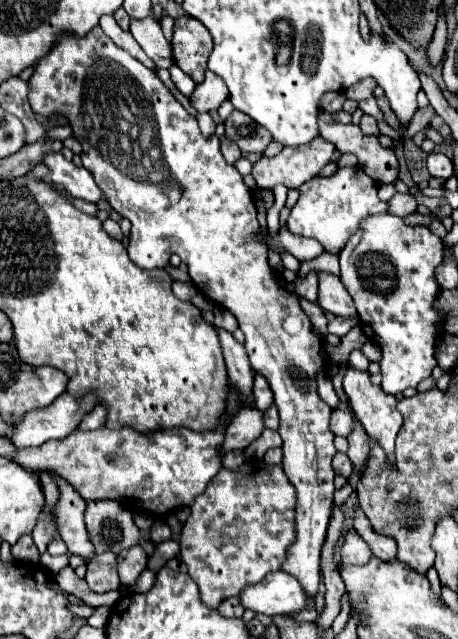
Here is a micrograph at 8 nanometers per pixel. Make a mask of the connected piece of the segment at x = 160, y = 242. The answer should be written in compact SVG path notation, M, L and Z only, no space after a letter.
M97 26L87 38L73 34L61 36L53 50L39 60L29 78L29 104L35 114L61 114L71 122L73 136L81 142L83 166L93 174L105 200L115 212L131 222L129 258L145 270L165 268L171 254L179 254L189 264L189 276L197 290L209 300L227 308L239 322L245 334L245 350L251 368L263 374L275 394L279 408L279 434L283 438L283 470L291 484L295 484L295 540L287 548L283 572L295 576L305 590L307 606L289 616L297 622L315 622L315 596L319 592L319 556L327 536L333 506L333 478L331 458L337 454L333 434L329 432L331 408L317 396L315 374L325 368L321 358L321 340L313 334L311 322L305 316L299 298L281 288L267 264L267 248L255 240L257 208L253 192L243 184L235 166L227 164L219 152L219 138L203 138L197 120L175 100L167 86L155 72L145 68L131 54L115 46Z

